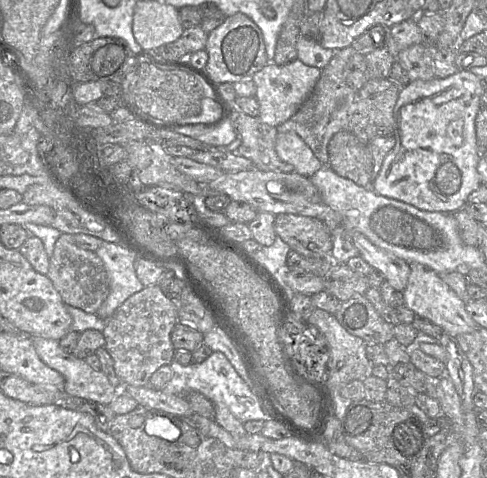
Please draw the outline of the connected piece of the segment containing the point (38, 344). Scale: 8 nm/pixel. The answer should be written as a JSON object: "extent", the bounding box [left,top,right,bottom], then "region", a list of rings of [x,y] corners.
{"extent":[30,338,121,405],"region":[[[30,338],[40,359],[64,377],[63,392],[66,395],[108,405],[119,394],[121,388],[112,385],[101,370],[95,370],[84,359],[65,352],[57,340]]]}

